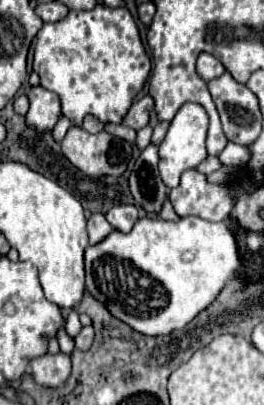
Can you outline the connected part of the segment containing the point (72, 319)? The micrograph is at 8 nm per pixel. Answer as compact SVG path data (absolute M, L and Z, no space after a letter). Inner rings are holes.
M71 309L71 311L69 311L69 317L67 317L67 323L65 323L65 331L67 331L71 337L75 337L75 335L79 333L79 327L81 327L79 315L77 315L75 309Z

